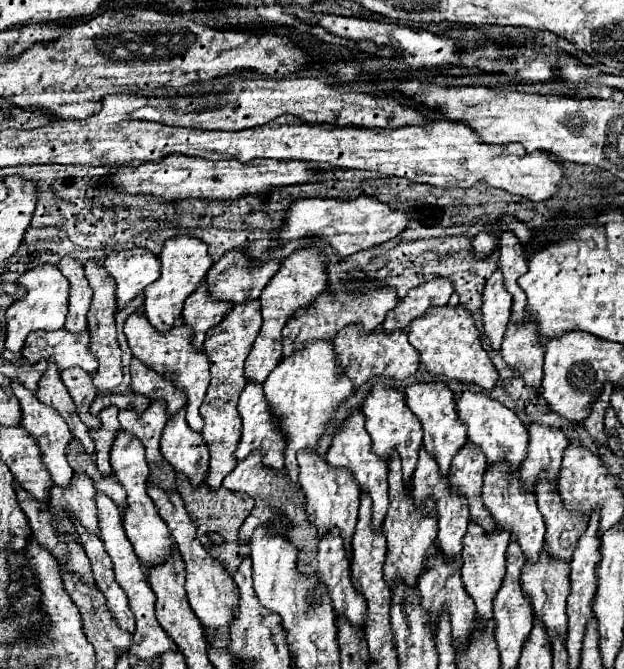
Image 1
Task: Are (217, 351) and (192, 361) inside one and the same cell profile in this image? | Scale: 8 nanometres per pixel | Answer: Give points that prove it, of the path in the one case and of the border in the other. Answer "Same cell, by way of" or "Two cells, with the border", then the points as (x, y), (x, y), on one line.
Two cells, with the border (201, 433), (204, 428), (204, 418), (200, 415), (199, 410), (206, 398), (211, 381), (209, 359), (203, 350)

